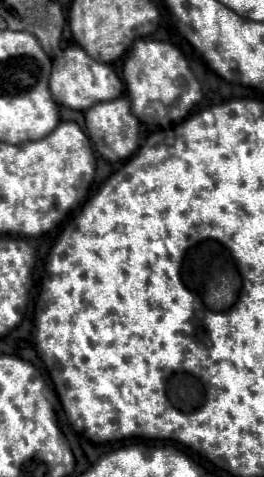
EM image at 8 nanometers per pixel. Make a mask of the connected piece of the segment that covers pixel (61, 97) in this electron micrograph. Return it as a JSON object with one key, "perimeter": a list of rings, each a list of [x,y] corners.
{"perimeter":[[[70,46],[52,60],[50,92],[54,102],[72,110],[86,110],[102,100],[114,100],[114,96],[120,96],[124,92],[124,84],[110,64],[90,58],[80,46]]]}

